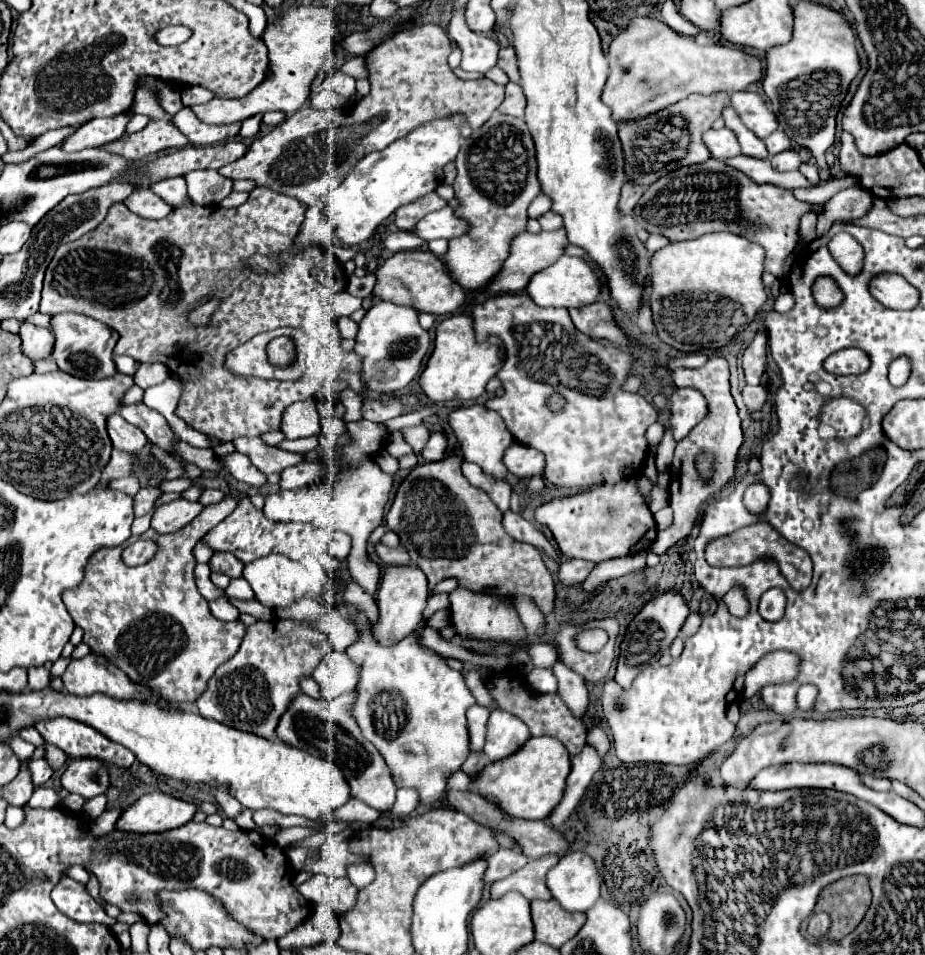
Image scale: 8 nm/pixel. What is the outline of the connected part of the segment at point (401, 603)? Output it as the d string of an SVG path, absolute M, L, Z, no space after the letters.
M409 563L409 565L385 565L383 577L377 589L377 605L379 605L379 625L373 627L375 637L381 645L389 647L413 633L421 621L423 609L427 603L427 579L425 573Z

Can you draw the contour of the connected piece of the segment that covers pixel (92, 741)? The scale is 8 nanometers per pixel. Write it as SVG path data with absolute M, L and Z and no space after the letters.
M47 719L37 723L35 729L43 735L47 743L63 749L69 757L99 757L101 761L117 767L131 767L131 763L135 761L135 755L129 749L113 743L111 739L105 739L105 735L101 735L97 729L87 727L85 723L77 723L73 719Z

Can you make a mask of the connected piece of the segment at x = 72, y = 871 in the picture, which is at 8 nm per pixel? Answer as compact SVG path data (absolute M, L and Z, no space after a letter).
M81 865L67 867L67 875L69 875L71 879L75 879L75 881L83 883L83 885L87 885L87 883L89 883L89 873L87 873L87 871L85 871Z

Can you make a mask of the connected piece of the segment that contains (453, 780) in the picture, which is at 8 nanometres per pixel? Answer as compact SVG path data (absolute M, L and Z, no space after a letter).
M455 771L451 777L449 777L449 789L471 789L471 779L467 773L463 771Z

